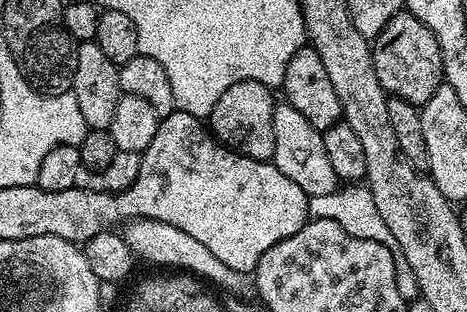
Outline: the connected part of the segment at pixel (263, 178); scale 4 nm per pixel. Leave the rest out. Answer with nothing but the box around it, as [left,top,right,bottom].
[109,110,310,274]

